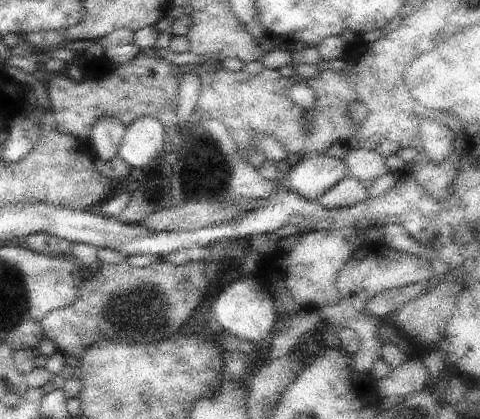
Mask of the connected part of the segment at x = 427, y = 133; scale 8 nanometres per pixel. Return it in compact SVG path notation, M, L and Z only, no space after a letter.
M424 119L421 122L422 150L424 150L424 160L432 162L442 162L452 154L454 148L453 134L444 124L435 120Z

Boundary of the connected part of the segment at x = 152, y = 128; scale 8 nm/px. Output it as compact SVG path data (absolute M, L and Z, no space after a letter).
M154 116L138 118L127 126L119 156L131 168L143 167L161 155L166 148L166 132L162 121Z

